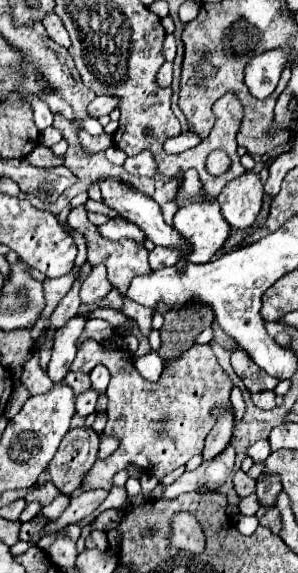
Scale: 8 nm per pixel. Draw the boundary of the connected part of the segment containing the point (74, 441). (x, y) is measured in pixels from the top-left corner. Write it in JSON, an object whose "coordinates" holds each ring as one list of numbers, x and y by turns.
{"coordinates":[[71,428,65,436,57,454,47,466,49,480,63,492,73,494,81,486,81,476,93,466,99,452,99,434,93,428]]}

